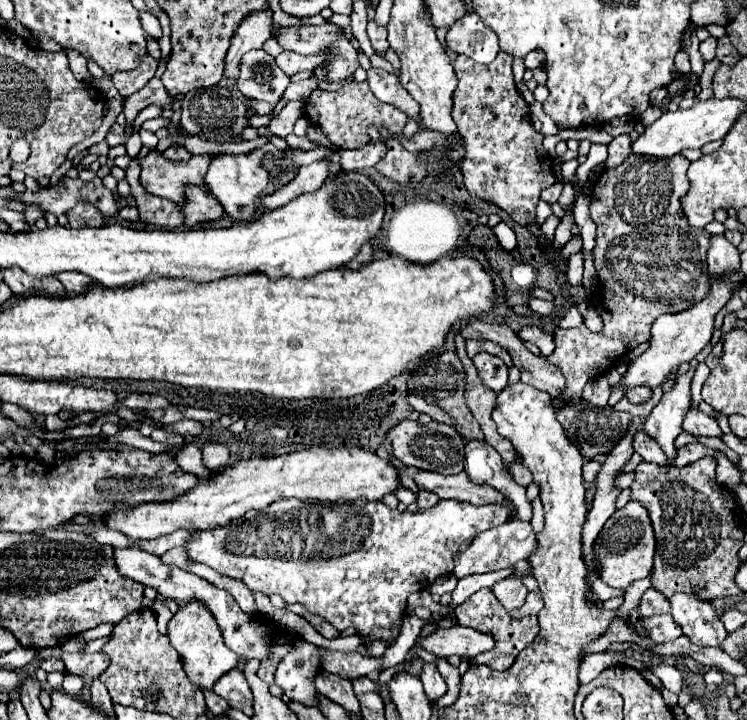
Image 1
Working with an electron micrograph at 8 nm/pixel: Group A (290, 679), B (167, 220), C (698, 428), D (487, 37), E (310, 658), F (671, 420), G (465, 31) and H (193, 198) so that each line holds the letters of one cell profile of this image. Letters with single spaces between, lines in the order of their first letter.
A E
B
C
D G
F
H

